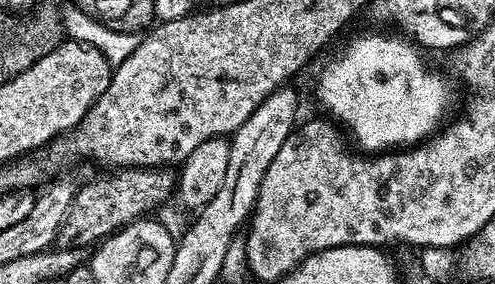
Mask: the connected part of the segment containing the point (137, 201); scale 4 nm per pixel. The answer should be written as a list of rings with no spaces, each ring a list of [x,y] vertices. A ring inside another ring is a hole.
[[[171,168],[122,169],[109,172],[109,177],[100,177],[89,185],[81,184],[72,209],[61,228],[59,244],[64,247],[97,246],[113,233],[134,221],[147,218],[154,209],[162,208],[173,199],[178,189],[177,174]]]

